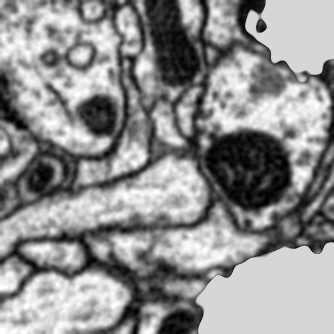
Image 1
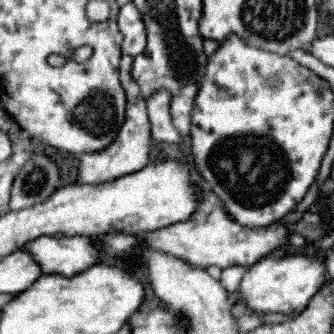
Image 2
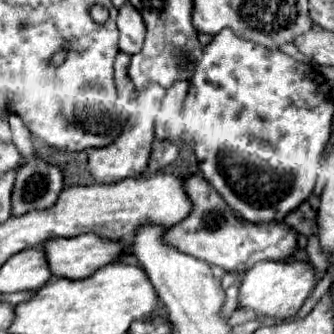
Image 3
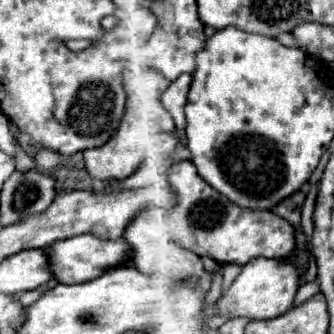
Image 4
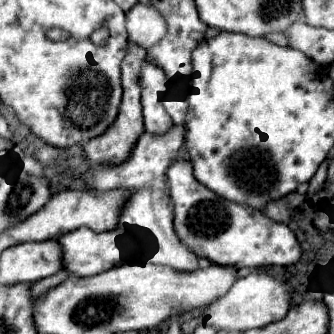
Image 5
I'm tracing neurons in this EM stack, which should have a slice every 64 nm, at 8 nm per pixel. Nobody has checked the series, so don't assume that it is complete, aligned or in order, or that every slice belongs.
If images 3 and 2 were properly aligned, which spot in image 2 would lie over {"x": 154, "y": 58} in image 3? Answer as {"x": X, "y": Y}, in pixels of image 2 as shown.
{"x": 159, "y": 59}

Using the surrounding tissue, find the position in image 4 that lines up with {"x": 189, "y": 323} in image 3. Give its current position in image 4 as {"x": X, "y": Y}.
{"x": 182, "y": 317}

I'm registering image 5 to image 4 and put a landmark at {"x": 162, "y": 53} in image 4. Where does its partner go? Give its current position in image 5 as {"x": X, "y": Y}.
{"x": 163, "y": 58}

